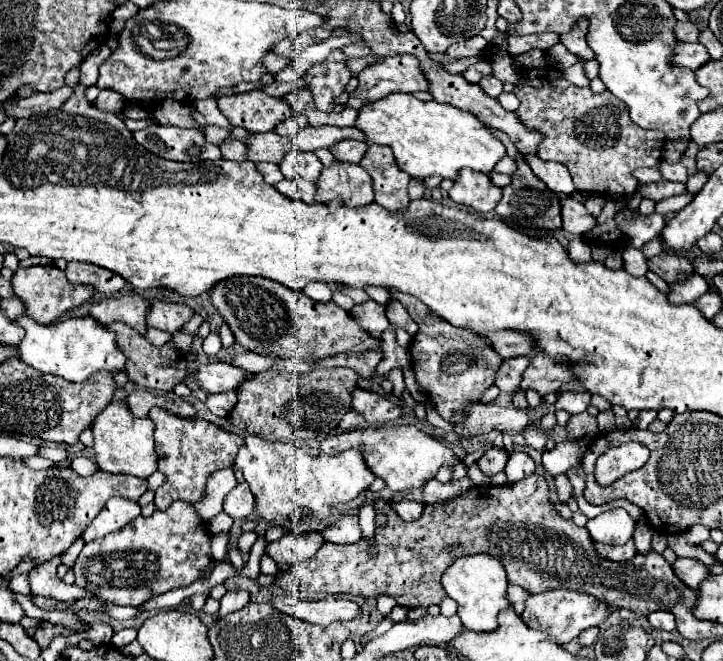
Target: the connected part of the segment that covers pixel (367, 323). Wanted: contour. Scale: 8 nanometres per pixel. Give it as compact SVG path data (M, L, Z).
M374 300L356 304L350 314L366 332L375 338L380 338L384 330L390 326L386 312L384 312L384 306L380 306Z

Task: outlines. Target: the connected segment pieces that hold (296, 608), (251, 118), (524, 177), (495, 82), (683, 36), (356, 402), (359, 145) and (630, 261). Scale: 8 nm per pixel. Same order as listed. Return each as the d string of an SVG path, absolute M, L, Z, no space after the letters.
M278 596L274 600L274 608L294 618L320 624L320 626L328 626L330 622L354 620L354 618L360 618L362 614L358 602L344 600L344 598L324 598L316 602L306 602L294 596L284 596L284 598Z
M264 90L222 96L218 98L218 108L234 126L242 126L254 134L270 132L278 122L294 114L284 98L268 96Z
M518 162L518 172L512 176L512 184L504 188L502 200L496 206L496 214L506 220L508 226L514 230L520 230L522 234L528 234L530 238L542 238L550 236L552 232L562 228L560 218L560 196L552 192L532 170L526 162Z
M486 76L486 78L480 80L480 88L482 88L488 96L498 98L500 92L502 92L502 82L500 82L498 78L494 78L494 76Z
M678 22L678 24L676 24L676 36L678 36L682 42L698 42L700 30L698 30L692 22Z
M362 388L352 390L352 410L362 414L368 424L394 422L402 414L400 406L394 400L374 390L362 390Z
M342 140L336 146L330 148L330 152L334 154L336 160L342 162L360 162L360 158L364 156L368 144L366 142L358 142L358 140Z
M632 246L625 249L622 252L624 269L635 277L645 275L649 269L642 251Z

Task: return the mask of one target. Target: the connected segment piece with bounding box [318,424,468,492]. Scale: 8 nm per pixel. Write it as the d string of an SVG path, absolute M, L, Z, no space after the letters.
M402 424L402 426L368 426L368 428L358 428L358 430L348 430L340 434L330 434L326 436L318 450L324 454L340 454L348 448L364 448L364 460L368 468L386 480L386 486L394 492L408 492L414 488L422 488L428 480L436 476L436 472L442 466L448 466L452 470L452 480L462 480L468 476L468 466L456 456L456 452L448 446L444 446L440 440L432 438L430 434L418 430L412 424Z

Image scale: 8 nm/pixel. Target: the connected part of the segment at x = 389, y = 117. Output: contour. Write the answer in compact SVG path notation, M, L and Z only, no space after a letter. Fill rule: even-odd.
M390 94L362 106L356 126L364 130L370 142L390 146L396 164L412 178L424 180L428 176L440 176L456 180L462 168L490 174L506 156L504 144L482 124L476 114L456 106L438 104L436 100L422 102L410 94Z

